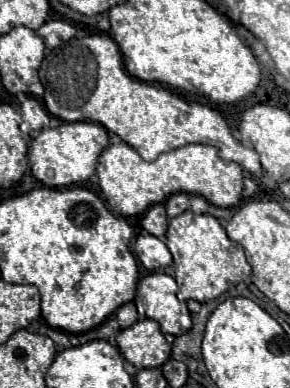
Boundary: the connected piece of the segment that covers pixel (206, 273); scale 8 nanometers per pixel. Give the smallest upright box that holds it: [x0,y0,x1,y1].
[167,210,251,300]

